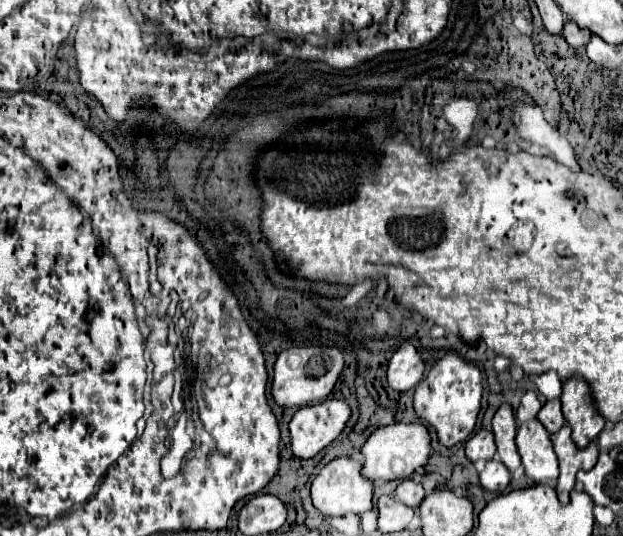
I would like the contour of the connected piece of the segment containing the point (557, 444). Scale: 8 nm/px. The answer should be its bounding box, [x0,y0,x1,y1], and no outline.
[552,425,598,505]

